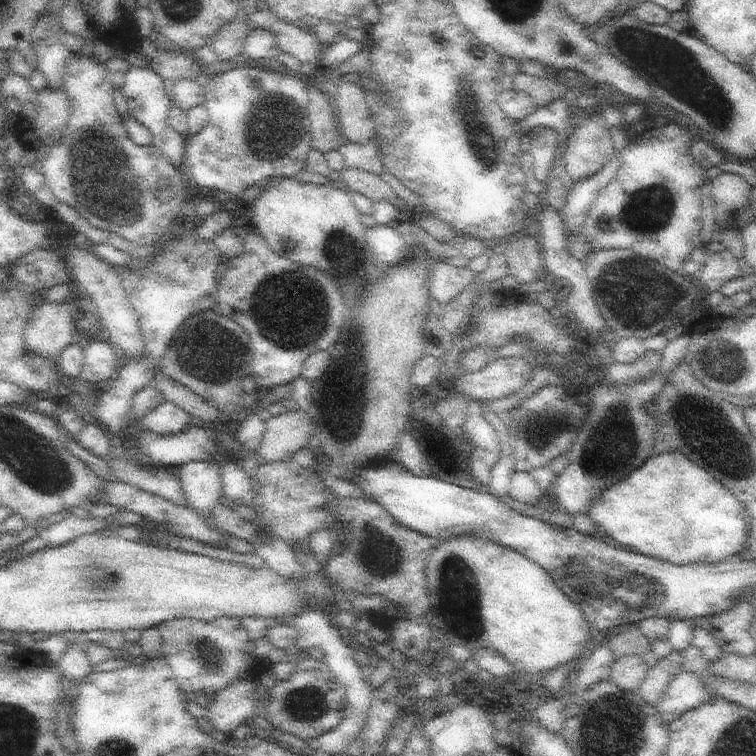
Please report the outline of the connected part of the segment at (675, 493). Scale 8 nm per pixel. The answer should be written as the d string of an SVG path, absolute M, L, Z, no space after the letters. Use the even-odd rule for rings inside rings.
M678 452L650 457L642 466L609 486L587 510L601 534L614 538L638 553L677 565L716 563L737 558L748 538L750 521L746 507L707 470Z

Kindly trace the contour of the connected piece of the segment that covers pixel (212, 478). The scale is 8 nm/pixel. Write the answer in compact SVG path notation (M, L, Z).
M200 459L183 464L178 473L190 508L210 521L211 508L224 494L221 466L214 460Z

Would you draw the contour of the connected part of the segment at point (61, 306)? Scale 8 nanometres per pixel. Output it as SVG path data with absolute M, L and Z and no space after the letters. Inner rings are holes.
M80 292L63 303L40 303L28 319L24 329L24 344L30 353L57 362L64 349L81 339L80 321L72 317L72 309L78 309Z

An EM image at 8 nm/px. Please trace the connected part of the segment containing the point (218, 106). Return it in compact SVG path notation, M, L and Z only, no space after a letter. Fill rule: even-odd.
M234 68L224 73L217 74L212 78L204 79L206 102L205 107L209 112L209 123L197 135L187 137L187 151L185 162L186 177L192 186L198 188L206 188L212 190L222 190L234 196L242 196L250 186L254 184L265 185L267 181L277 175L283 177L296 176L302 170L305 170L307 158L311 148L311 120L309 117L309 92L308 83L303 76L290 72L289 74L282 74L280 72L270 72L270 70L256 70L256 68Z

